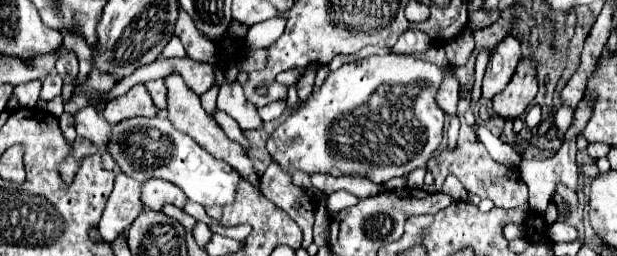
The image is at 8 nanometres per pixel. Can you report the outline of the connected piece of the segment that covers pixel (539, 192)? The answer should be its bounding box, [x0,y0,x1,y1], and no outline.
[521,104,589,214]

